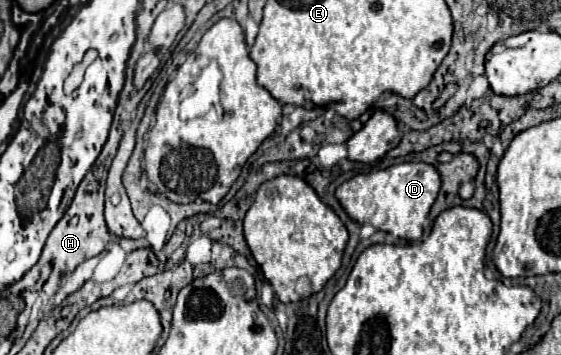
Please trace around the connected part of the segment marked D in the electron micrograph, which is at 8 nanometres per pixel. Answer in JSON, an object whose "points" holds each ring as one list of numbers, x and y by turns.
{"points":[[402,162,384,170,358,174,336,190,336,198,348,216,360,224,372,224,376,230,390,232,404,240,418,240,424,220,440,192,440,172,426,162]]}

